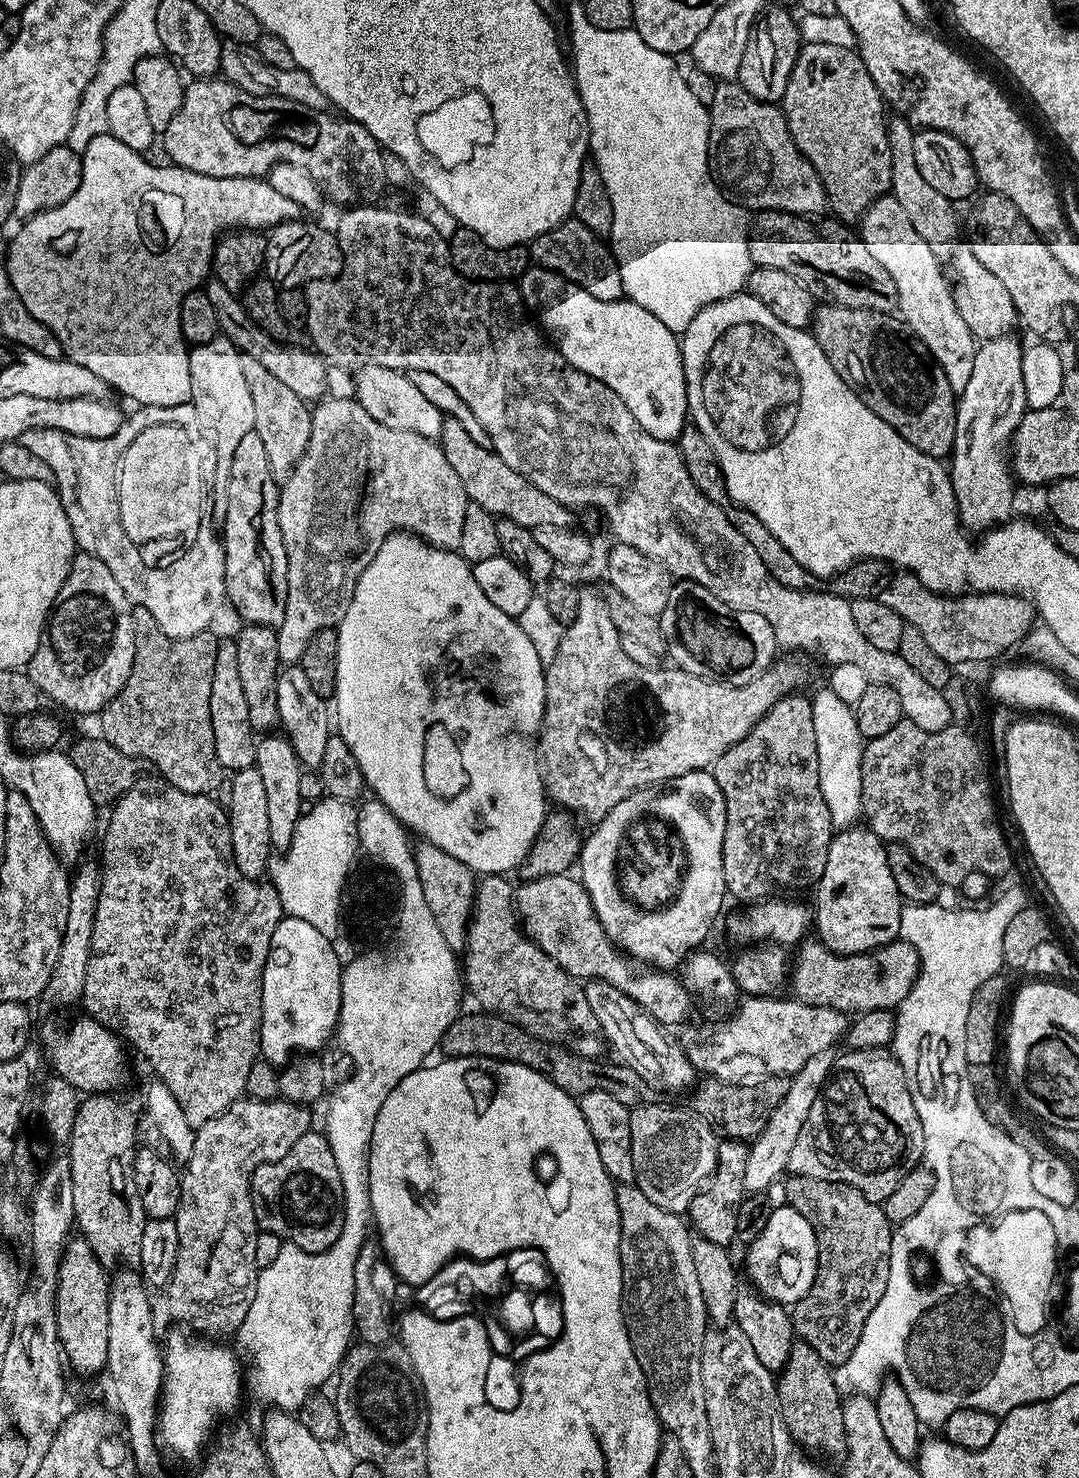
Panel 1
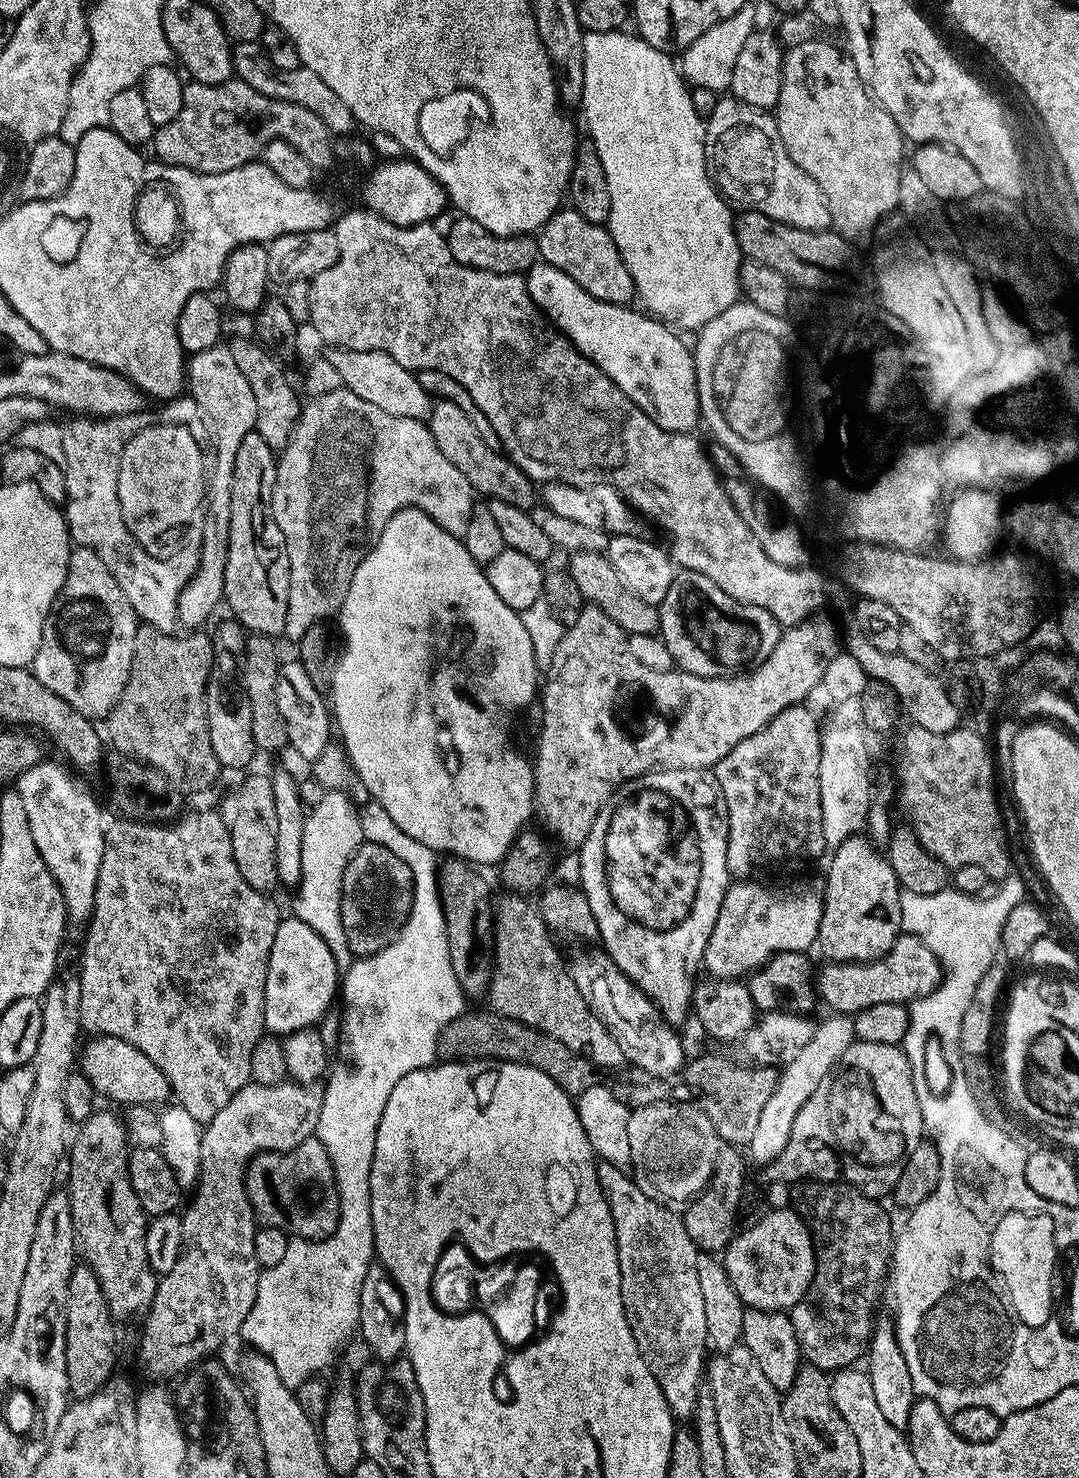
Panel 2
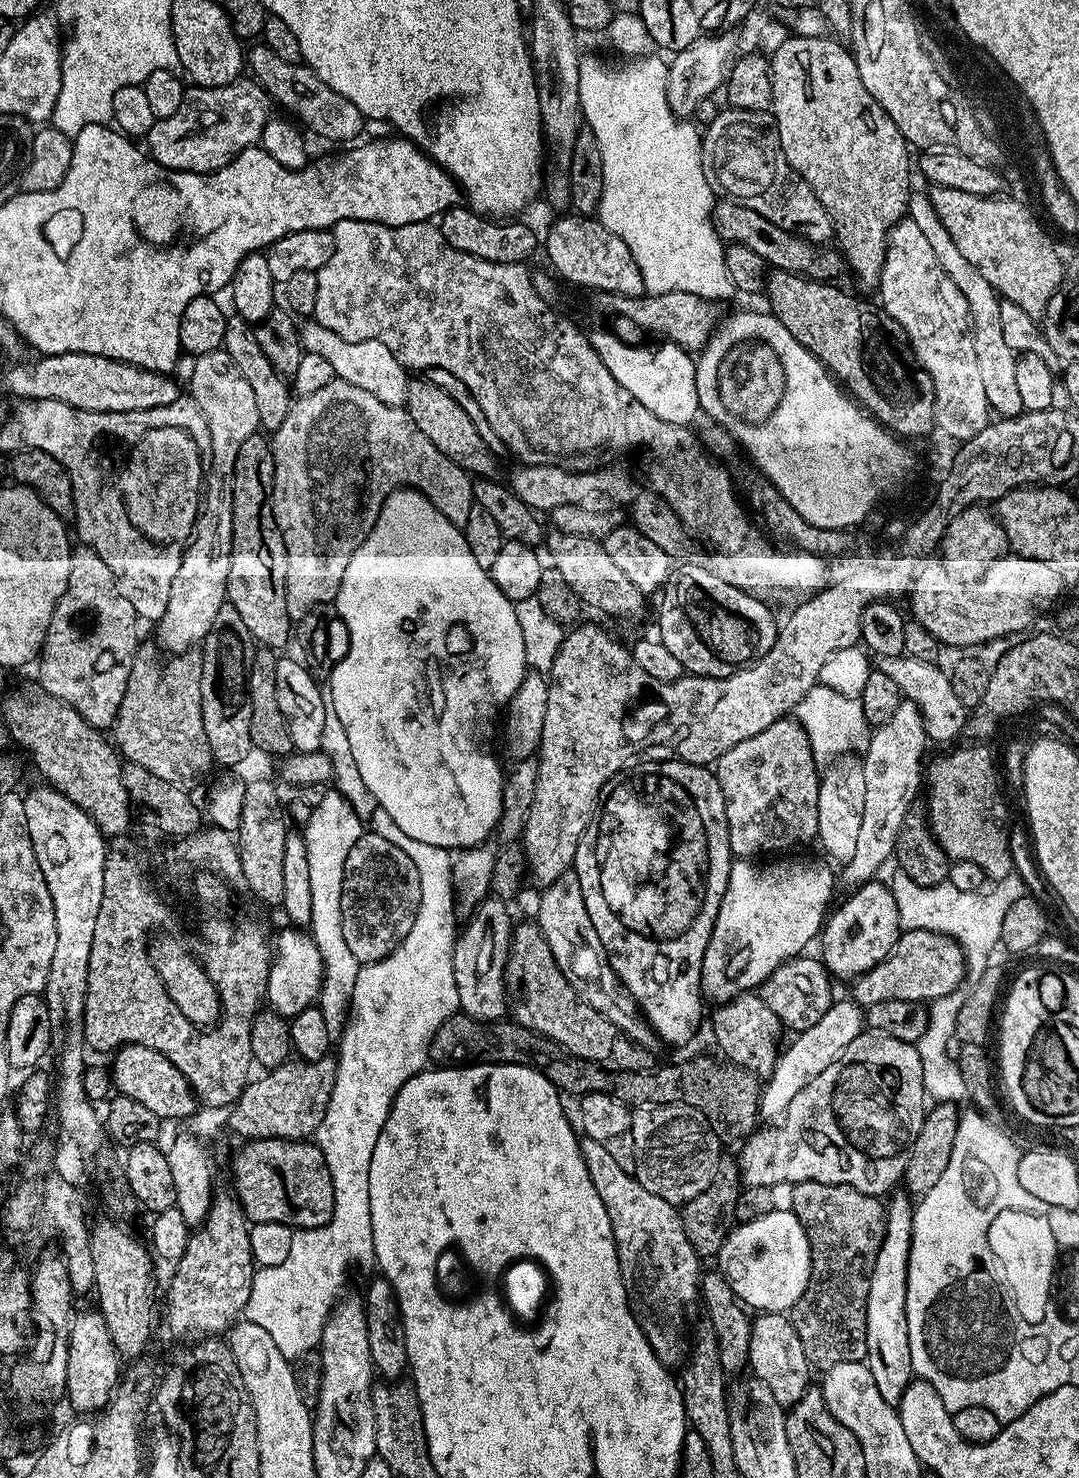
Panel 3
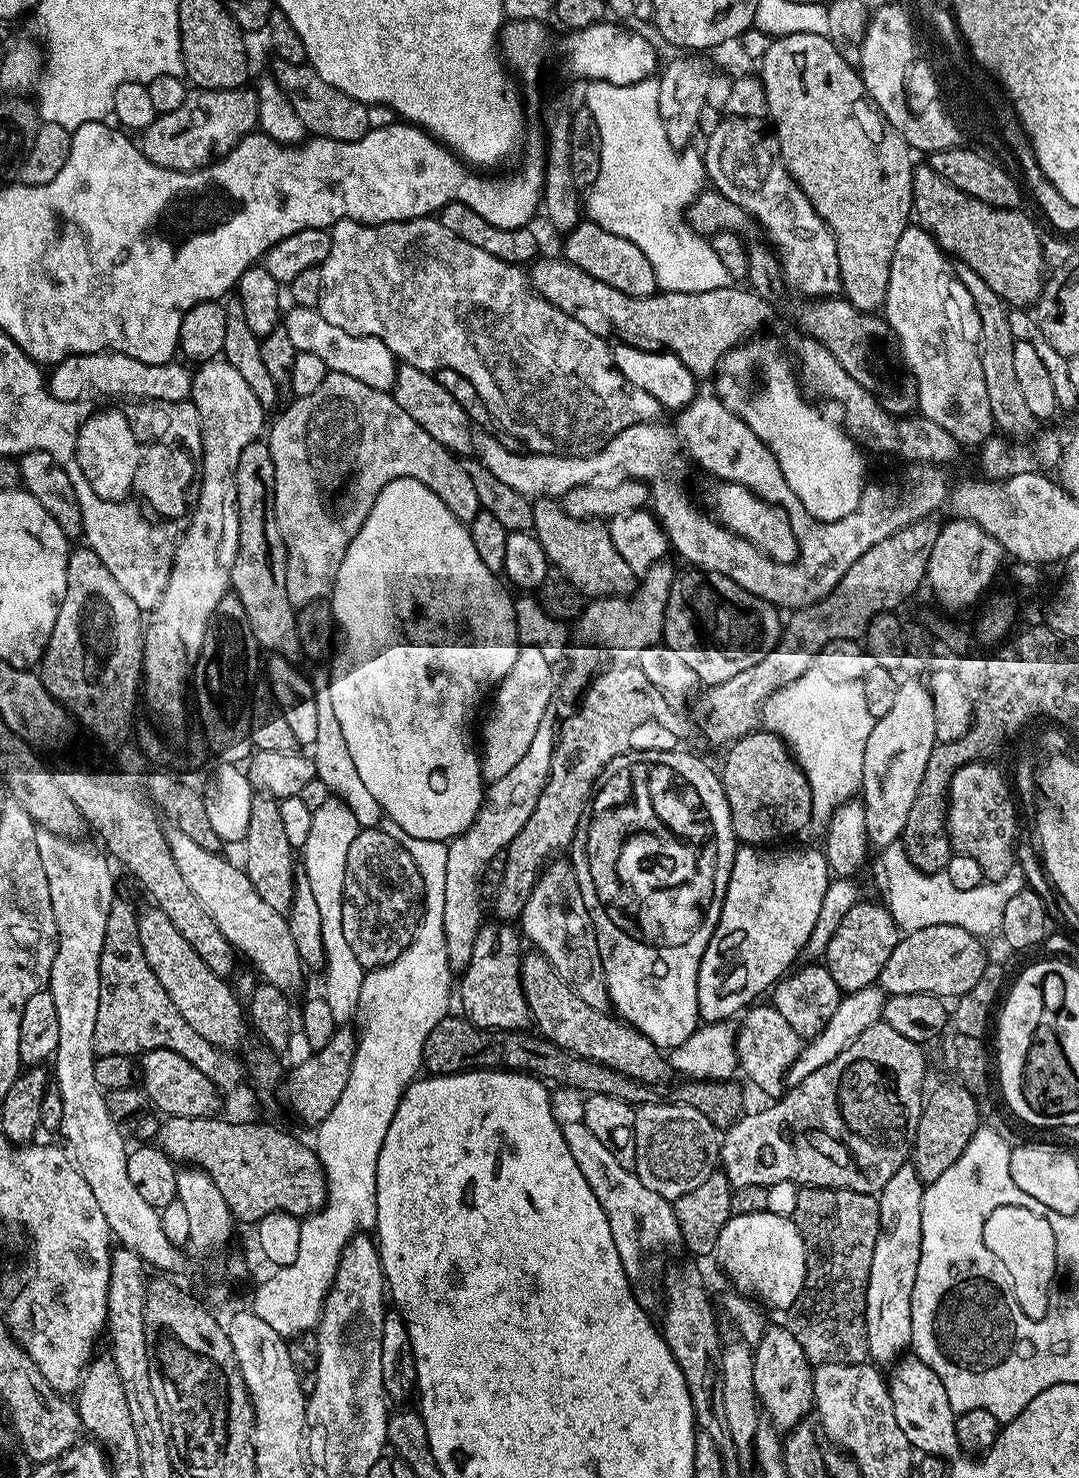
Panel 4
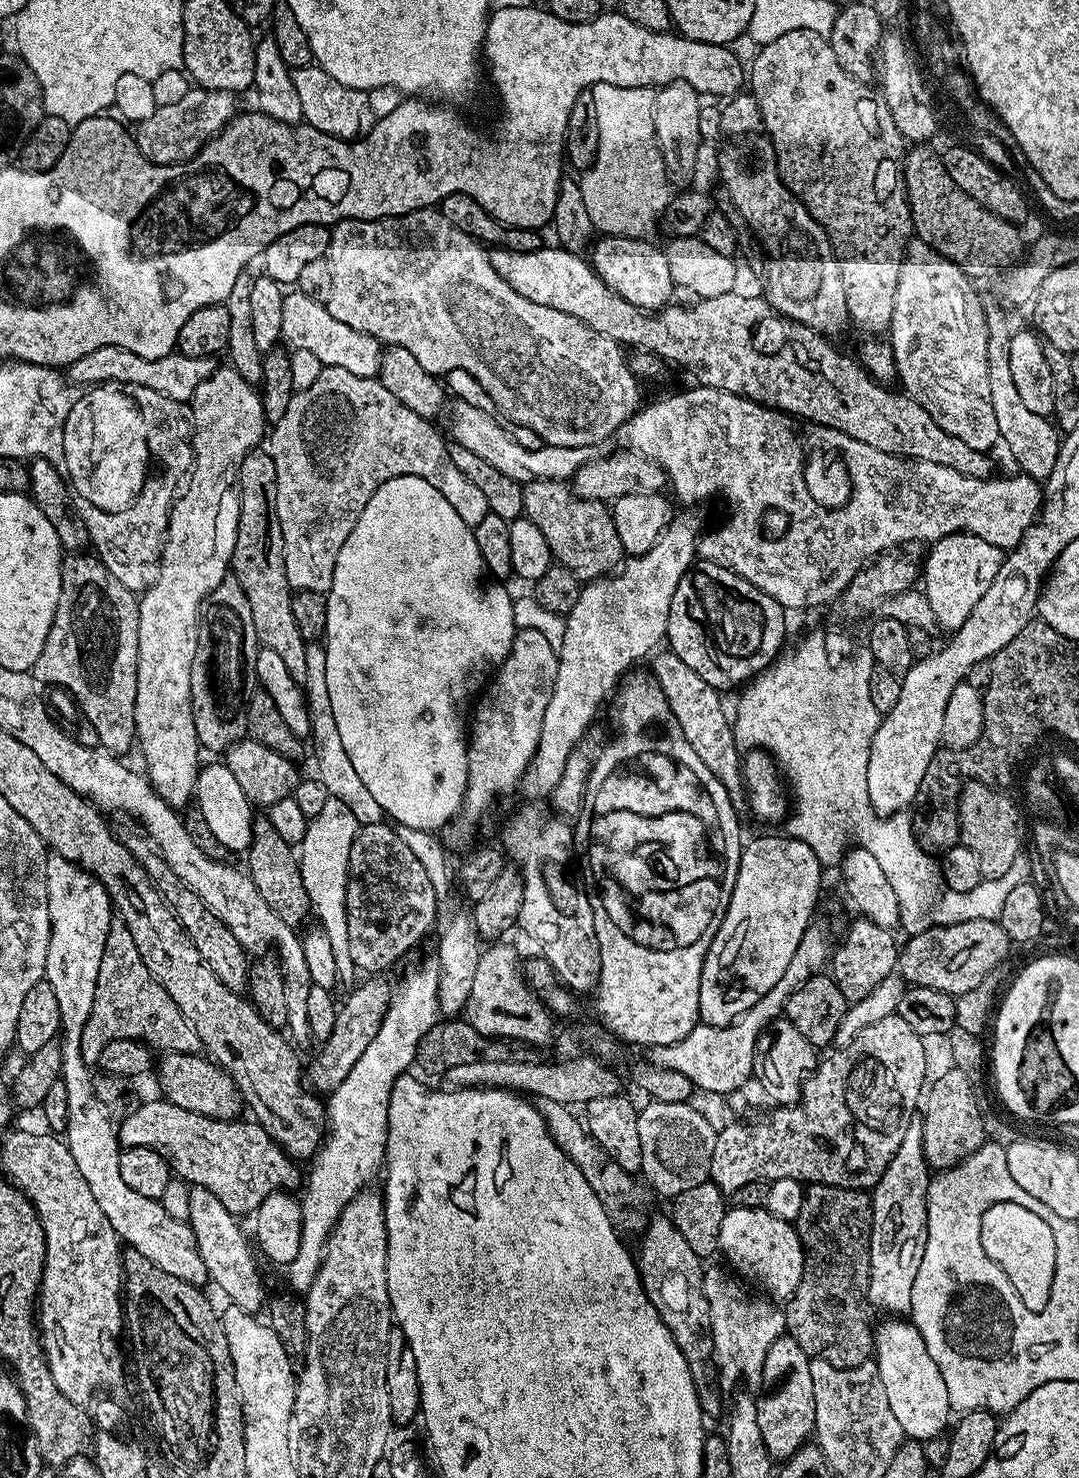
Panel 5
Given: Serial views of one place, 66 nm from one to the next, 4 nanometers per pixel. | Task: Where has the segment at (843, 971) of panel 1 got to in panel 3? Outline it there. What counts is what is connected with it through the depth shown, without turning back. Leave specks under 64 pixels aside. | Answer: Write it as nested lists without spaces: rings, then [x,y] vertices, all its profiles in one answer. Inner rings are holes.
[[[930,930],[901,931],[890,954],[866,974],[857,976],[851,985],[851,995],[857,1004],[867,1006],[883,1000],[919,1000],[931,1002],[949,996],[966,980],[964,947],[952,936]]]

